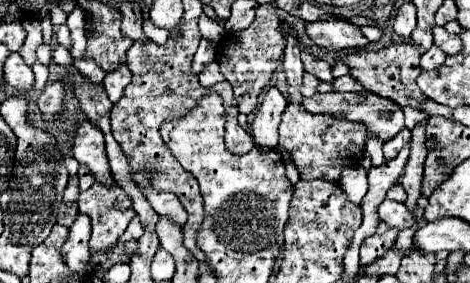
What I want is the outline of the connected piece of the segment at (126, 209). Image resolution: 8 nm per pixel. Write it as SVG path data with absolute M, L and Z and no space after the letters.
M93 183L87 191L79 195L79 213L91 219L91 251L111 251L123 231L127 229L129 221L133 219L135 211L131 207L131 199L125 191L113 185L113 189L105 189L101 183Z

